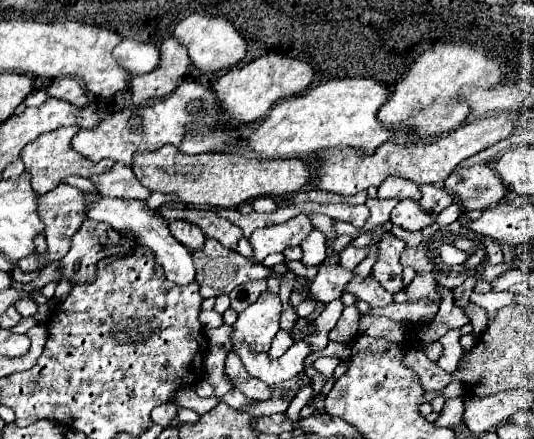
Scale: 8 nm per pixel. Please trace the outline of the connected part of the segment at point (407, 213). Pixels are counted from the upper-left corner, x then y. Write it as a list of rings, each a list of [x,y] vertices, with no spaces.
[[[401,200],[391,212],[391,222],[395,226],[401,226],[403,230],[417,232],[433,224],[433,216],[423,212],[415,200]]]

